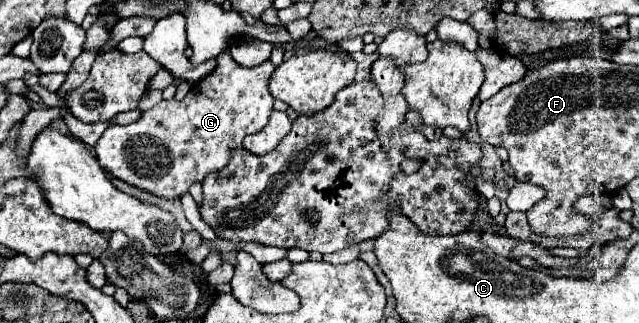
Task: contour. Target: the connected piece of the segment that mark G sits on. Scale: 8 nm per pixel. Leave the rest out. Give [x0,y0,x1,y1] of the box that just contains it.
[94,50,276,198]

